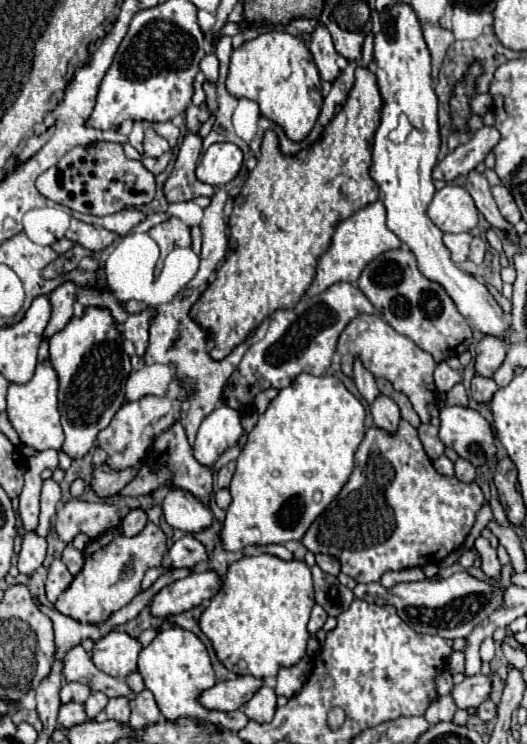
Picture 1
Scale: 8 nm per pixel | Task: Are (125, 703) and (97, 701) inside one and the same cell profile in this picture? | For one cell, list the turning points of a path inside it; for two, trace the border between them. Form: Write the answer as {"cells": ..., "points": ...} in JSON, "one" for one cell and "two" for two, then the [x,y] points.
{"cells":"two","points":[[95,719],[99,715],[99,712],[105,709],[105,706],[107,706],[110,699]]}

